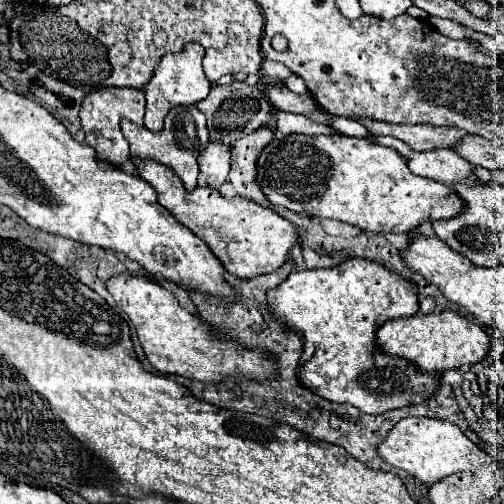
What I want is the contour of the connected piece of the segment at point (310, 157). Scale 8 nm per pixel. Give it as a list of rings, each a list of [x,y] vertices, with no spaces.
[[[291,134],[285,138],[285,142],[281,140],[273,140],[263,152],[261,152],[261,158],[257,160],[257,168],[259,168],[259,186],[261,190],[265,192],[267,200],[275,206],[285,206],[293,212],[305,212],[305,214],[311,214],[311,216],[321,216],[321,218],[333,218],[333,220],[341,220],[341,222],[347,222],[351,226],[359,226],[361,230],[367,230],[367,232],[381,232],[381,234],[389,234],[389,232],[411,232],[415,230],[419,224],[423,222],[433,222],[433,220],[449,220],[457,214],[463,212],[465,208],[465,202],[457,196],[457,192],[451,188],[451,186],[445,186],[445,184],[439,184],[431,178],[423,178],[423,176],[415,176],[409,166],[407,166],[407,158],[401,156],[397,150],[393,148],[387,148],[387,146],[379,146],[379,144],[373,144],[369,140],[363,140],[363,138],[351,138],[351,136],[339,136],[339,134],[333,134],[333,136],[325,136],[325,134],[319,134],[319,136],[311,136],[311,134]]]

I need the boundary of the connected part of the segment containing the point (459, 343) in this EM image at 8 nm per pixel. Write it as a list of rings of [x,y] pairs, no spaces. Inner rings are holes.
[[[453,310],[431,314],[417,312],[411,318],[387,320],[377,332],[377,344],[381,352],[409,358],[425,372],[445,372],[449,368],[461,368],[483,360],[491,344],[491,334],[489,328],[485,328],[483,324],[477,324],[475,320]]]

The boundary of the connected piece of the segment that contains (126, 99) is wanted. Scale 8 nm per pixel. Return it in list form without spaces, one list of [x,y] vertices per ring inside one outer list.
[[[101,88],[89,92],[81,102],[81,128],[85,132],[85,142],[95,148],[99,160],[107,160],[115,166],[129,160],[129,144],[121,134],[121,118],[129,118],[135,124],[143,124],[145,116],[145,92],[137,88]]]

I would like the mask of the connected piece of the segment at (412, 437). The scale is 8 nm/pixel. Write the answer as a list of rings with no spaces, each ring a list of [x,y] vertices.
[[[405,418],[401,420],[381,442],[379,446],[381,458],[395,466],[407,470],[411,476],[421,480],[423,484],[435,484],[437,480],[451,476],[455,472],[473,472],[483,482],[489,482],[489,486],[499,484],[499,464],[477,444],[473,444],[453,422],[437,420],[437,418]]]

